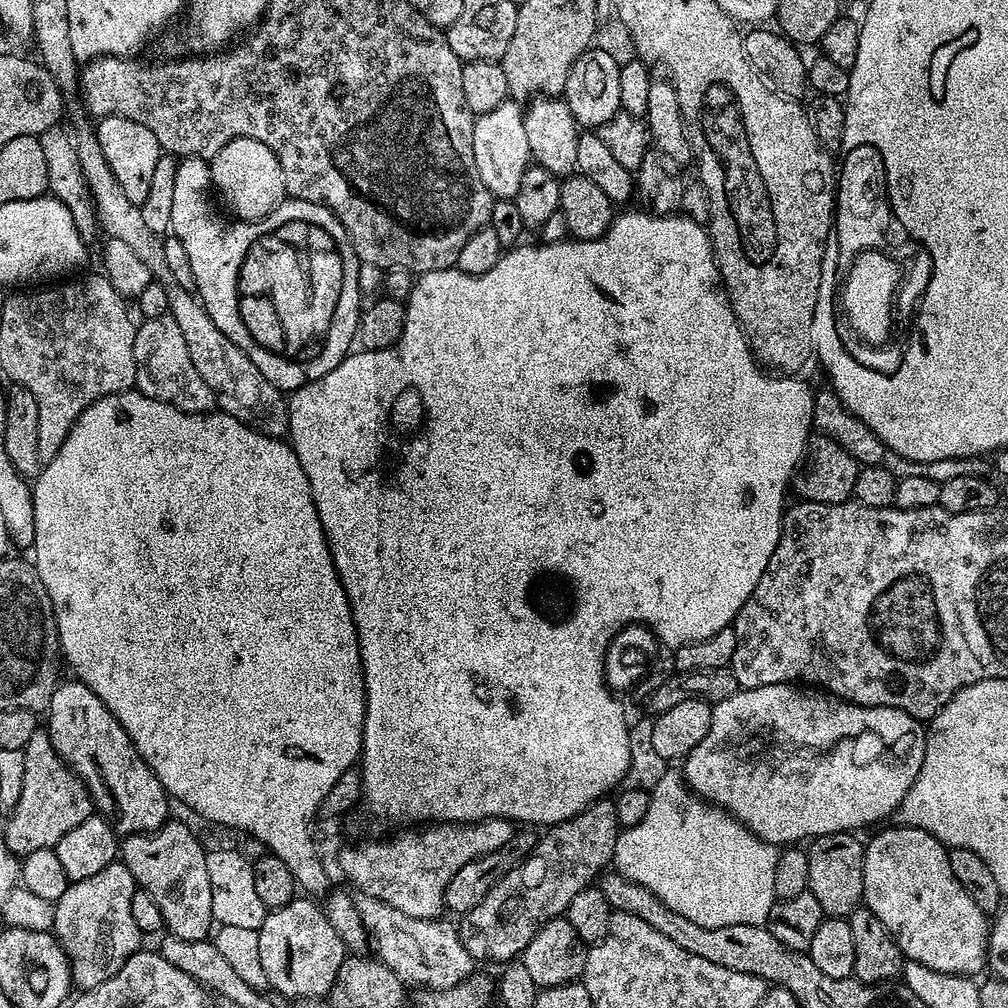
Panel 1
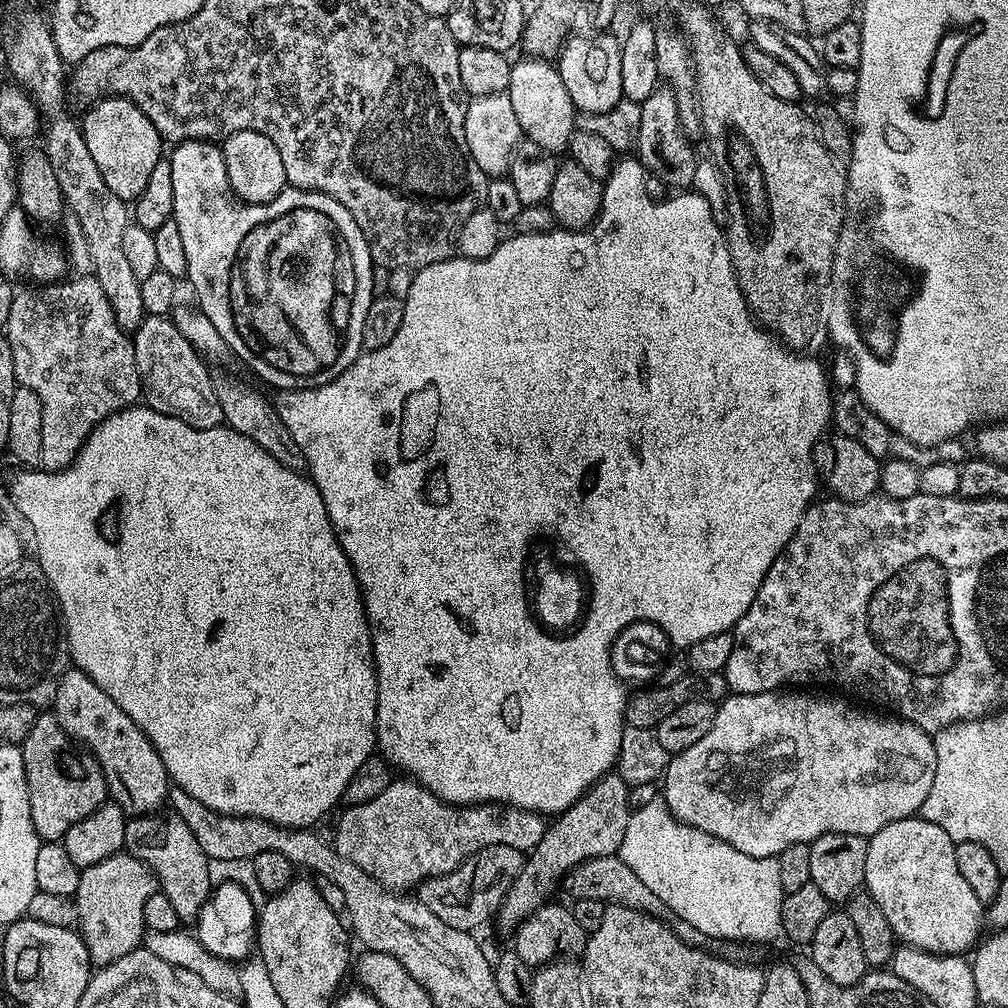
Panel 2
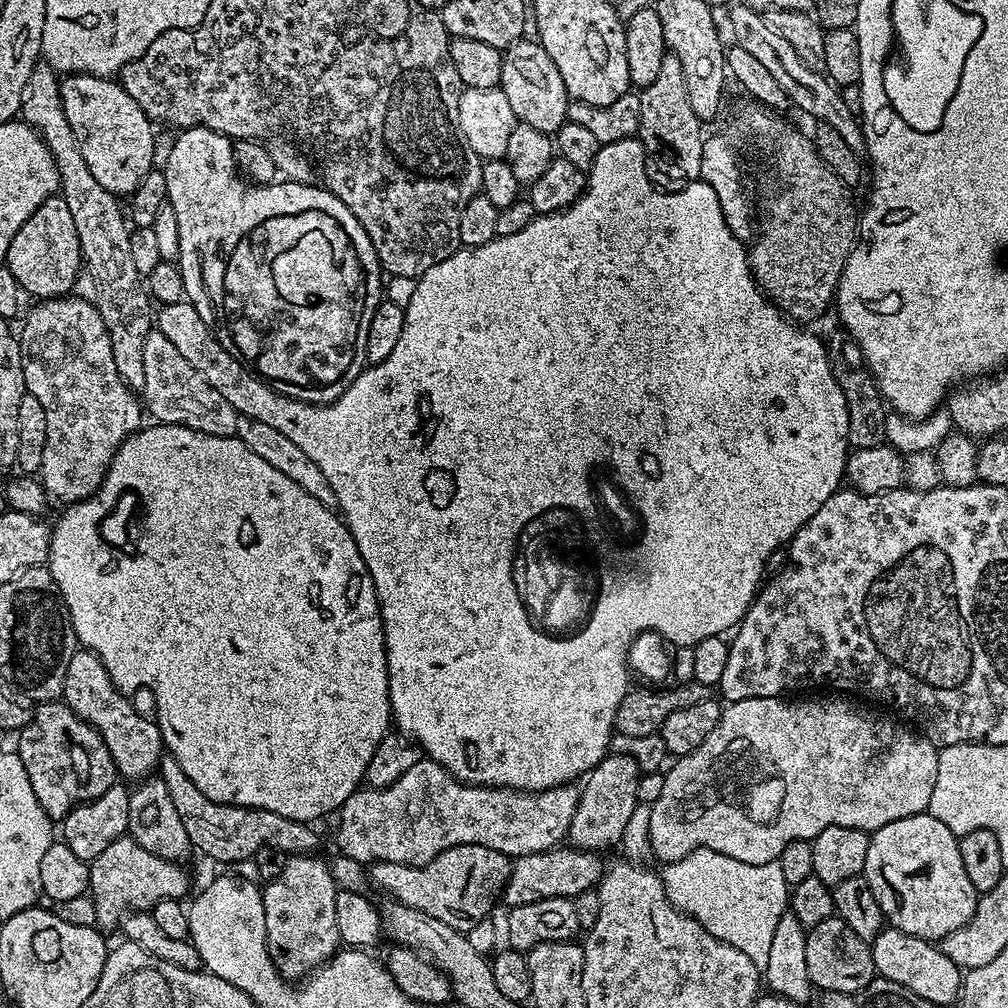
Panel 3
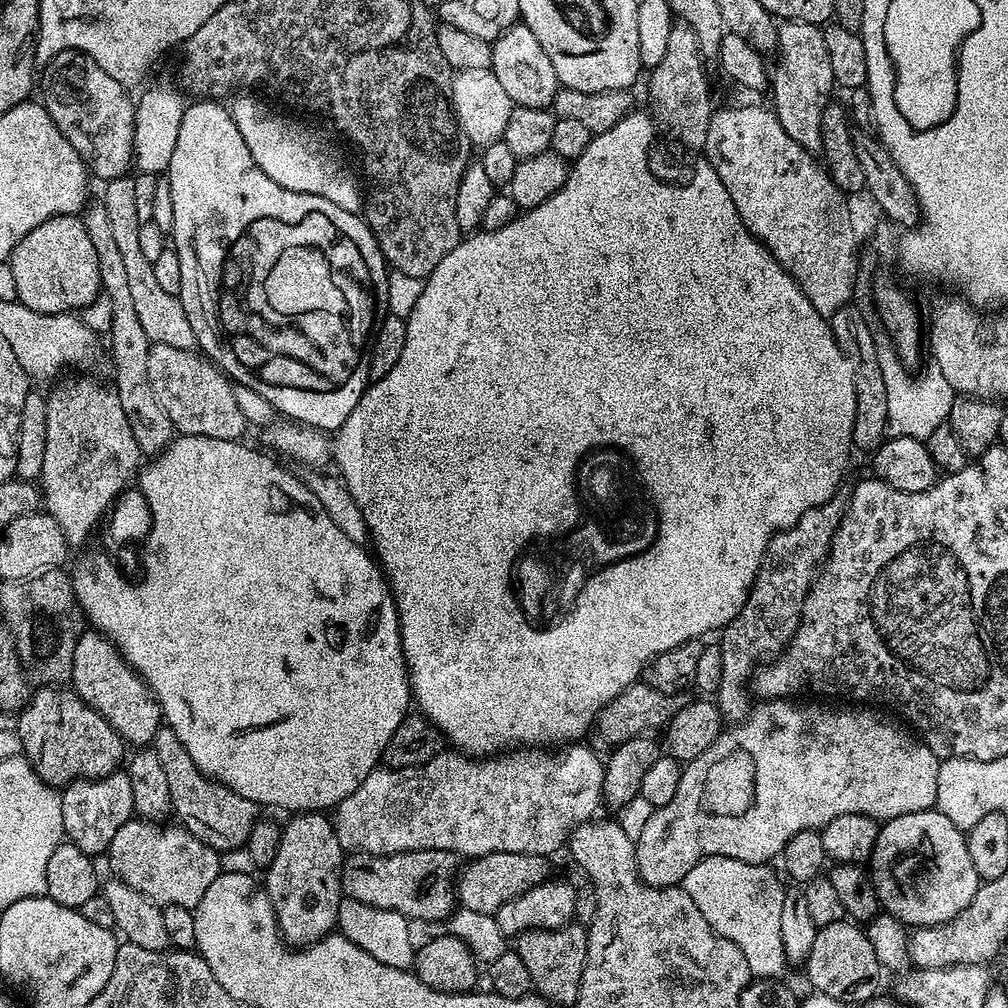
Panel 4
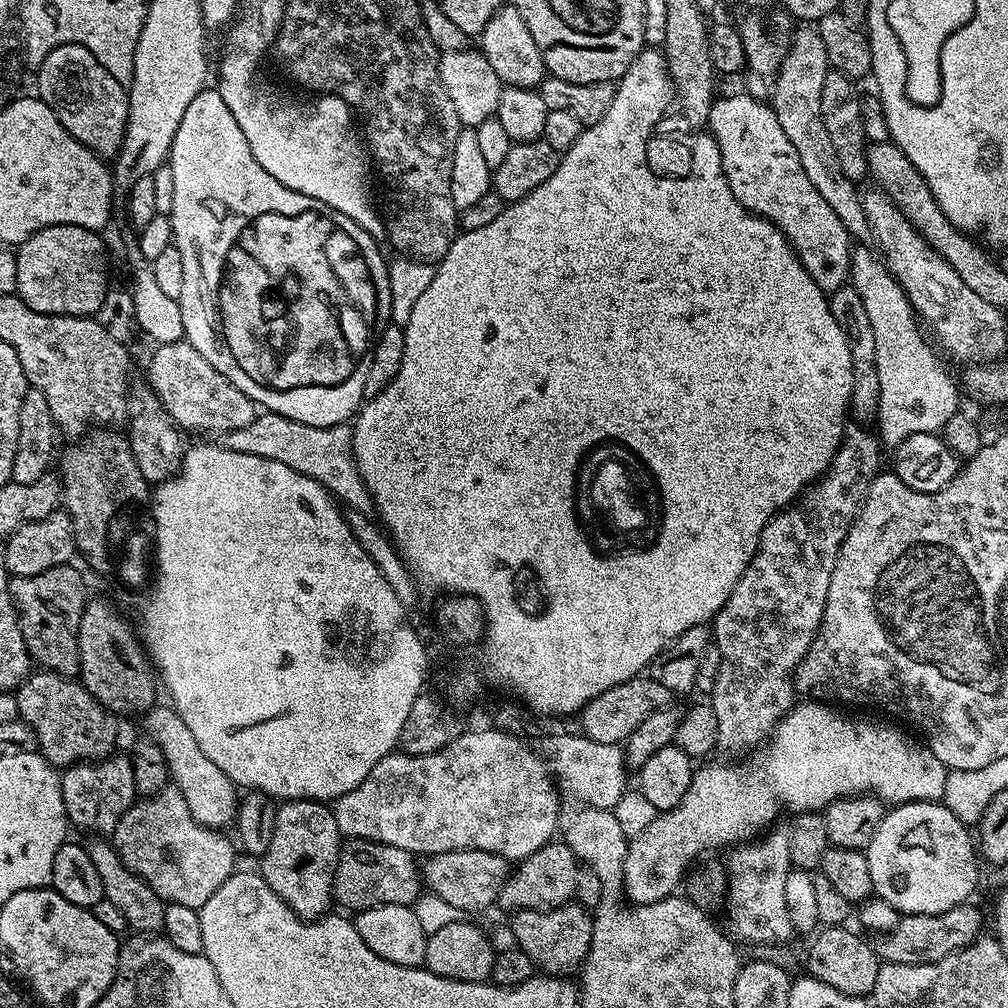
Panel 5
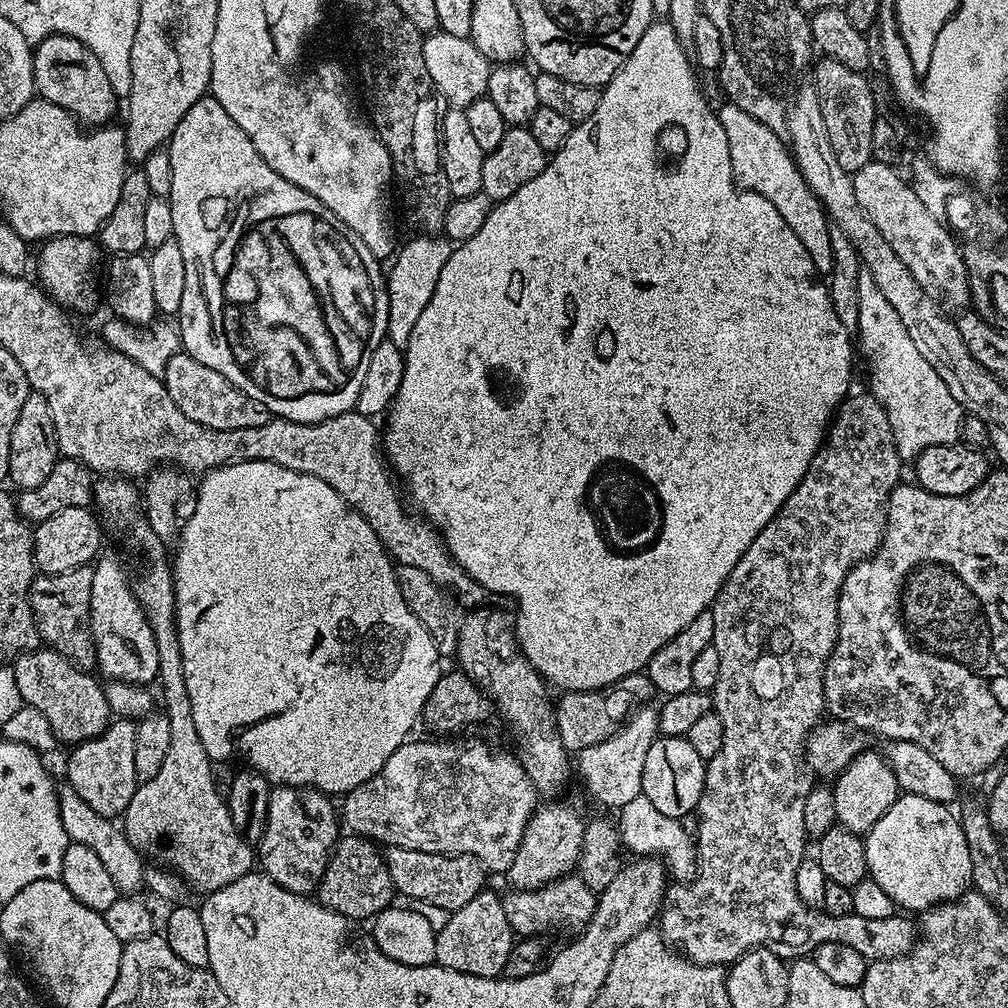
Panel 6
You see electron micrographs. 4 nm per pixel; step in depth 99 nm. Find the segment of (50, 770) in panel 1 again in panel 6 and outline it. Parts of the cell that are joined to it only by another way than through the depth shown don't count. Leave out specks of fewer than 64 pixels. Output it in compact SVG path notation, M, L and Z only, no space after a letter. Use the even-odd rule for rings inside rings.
M47 646L20 653L11 668L23 703L45 715L61 745L75 746L107 730L112 711L106 702L104 684L92 672L82 671Z

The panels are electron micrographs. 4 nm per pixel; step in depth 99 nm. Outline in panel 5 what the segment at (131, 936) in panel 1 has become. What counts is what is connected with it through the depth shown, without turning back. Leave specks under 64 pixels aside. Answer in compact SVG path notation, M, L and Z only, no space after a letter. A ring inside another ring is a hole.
M169 786L156 796L137 799L132 808L122 814L122 822L118 822L118 826L110 834L110 840L122 862L126 862L130 871L142 877L150 886L150 890L154 890L154 894L158 894L167 903L190 906L198 910L206 902L210 902L212 895L225 884L237 867L237 849L233 841L228 841L224 835L223 831L204 828L194 822L190 806L186 806L182 794L175 786Z

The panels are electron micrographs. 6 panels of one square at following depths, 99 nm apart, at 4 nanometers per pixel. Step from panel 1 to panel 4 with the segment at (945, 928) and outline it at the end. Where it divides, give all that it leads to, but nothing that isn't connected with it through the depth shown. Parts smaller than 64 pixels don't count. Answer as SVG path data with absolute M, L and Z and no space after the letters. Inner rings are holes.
M938 810L902 814L887 821L881 827L872 851L870 875L883 911L896 917L905 926L941 924L962 914L962 910L970 906L982 883L978 870L974 870L974 862L970 862L965 833Z

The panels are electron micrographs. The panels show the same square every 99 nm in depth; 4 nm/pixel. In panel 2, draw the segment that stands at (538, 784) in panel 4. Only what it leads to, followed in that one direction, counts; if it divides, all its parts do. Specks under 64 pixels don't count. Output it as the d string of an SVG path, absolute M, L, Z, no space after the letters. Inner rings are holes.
M411 778L393 779L392 784L386 786L382 794L378 794L378 798L370 798L370 802L361 804L349 804L343 810L345 812L336 824L336 852L342 854L342 858L354 862L354 866L366 870L366 874L373 876L379 884L393 890L415 889L432 876L441 876L454 870L478 850L486 850L486 846L505 844L514 846L522 853L531 853L538 842L542 842L546 827L545 817L541 813L522 810L509 804L448 804Z

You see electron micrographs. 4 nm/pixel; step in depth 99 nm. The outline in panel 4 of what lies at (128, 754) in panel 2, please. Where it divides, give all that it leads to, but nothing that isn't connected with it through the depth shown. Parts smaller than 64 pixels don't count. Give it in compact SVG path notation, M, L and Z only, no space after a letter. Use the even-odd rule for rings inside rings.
M85 630L80 633L78 646L74 646L70 687L80 695L82 702L86 702L86 706L90 706L95 712L102 714L106 722L110 722L125 745L151 745L156 732L162 727L160 705L156 703L152 689L102 632Z

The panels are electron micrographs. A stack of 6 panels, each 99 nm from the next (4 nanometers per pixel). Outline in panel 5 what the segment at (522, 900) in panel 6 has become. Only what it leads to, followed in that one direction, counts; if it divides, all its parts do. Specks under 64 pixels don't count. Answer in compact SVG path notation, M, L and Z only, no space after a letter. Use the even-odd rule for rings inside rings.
M578 903L563 904L554 910L526 910L511 913L515 947L524 952L541 973L561 978L571 977L583 965L592 941L592 917L589 909Z

